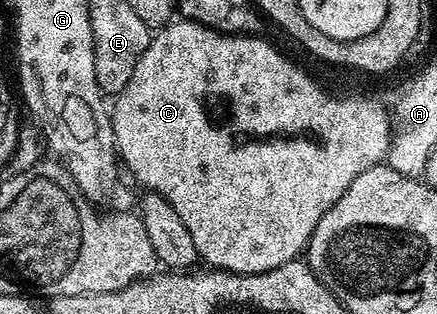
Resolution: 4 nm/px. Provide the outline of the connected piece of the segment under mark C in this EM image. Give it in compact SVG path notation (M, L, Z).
M177 22L166 23L150 38L143 57L139 57L139 65L135 65L135 73L131 73L131 81L127 81L127 85L123 85L121 92L112 100L111 118L120 162L129 166L130 173L145 189L162 195L171 209L179 213L183 225L191 229L191 241L195 241L198 256L204 262L206 259L210 268L240 275L258 275L290 263L308 248L315 225L319 225L323 213L327 213L327 209L331 209L331 205L335 205L335 201L343 197L347 185L351 185L351 181L359 177L359 173L378 166L388 156L390 112L361 95L345 95L342 99L337 95L328 95L311 76L304 75L287 56L280 55L262 37L236 33L220 35L220 30L204 27L202 23Z

